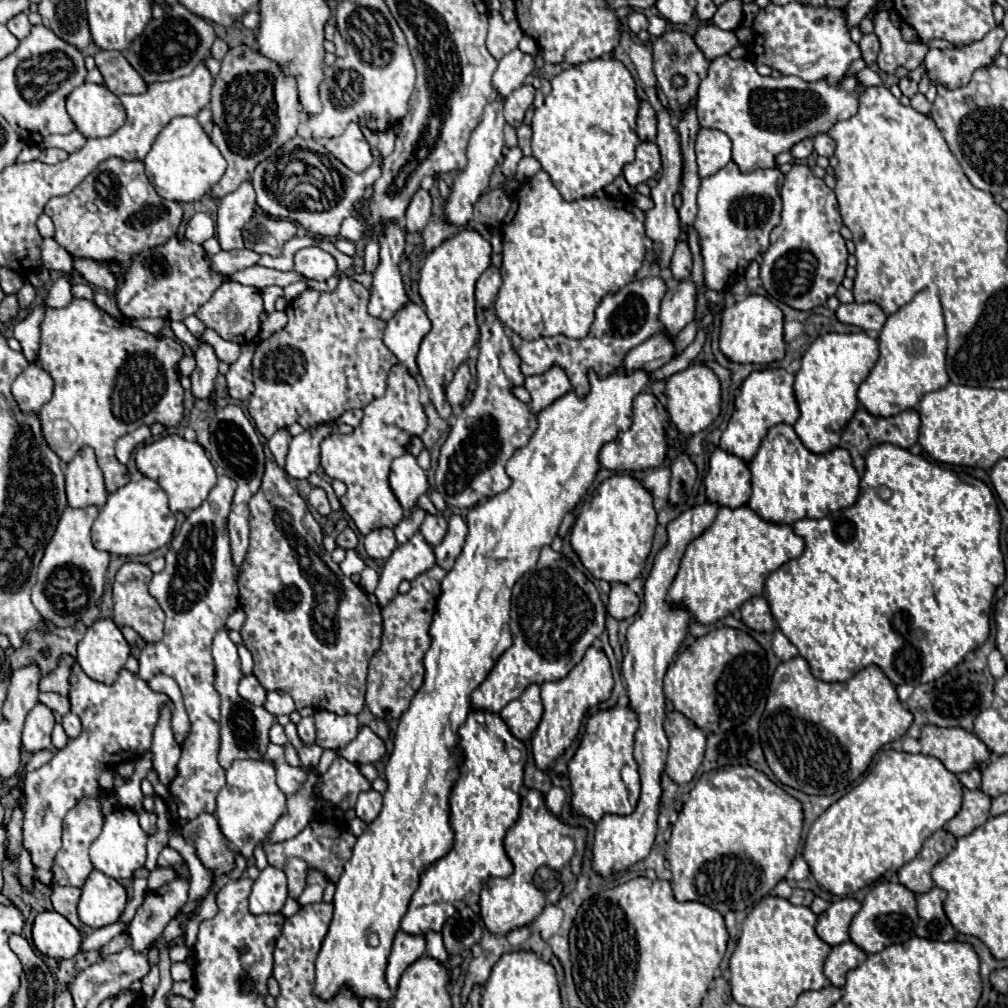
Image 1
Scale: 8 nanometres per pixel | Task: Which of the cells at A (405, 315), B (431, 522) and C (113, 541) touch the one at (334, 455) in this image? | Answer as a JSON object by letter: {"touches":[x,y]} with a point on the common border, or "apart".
{"A":{"touches":[407,369]},"B":"apart","C":"apart"}

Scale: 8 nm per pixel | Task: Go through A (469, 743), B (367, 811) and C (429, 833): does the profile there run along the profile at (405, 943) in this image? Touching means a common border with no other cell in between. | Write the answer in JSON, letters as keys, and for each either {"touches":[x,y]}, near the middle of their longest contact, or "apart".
{"A":{"touches":[411,933]},"B":"apart","C":{"touches":[387,963]}}

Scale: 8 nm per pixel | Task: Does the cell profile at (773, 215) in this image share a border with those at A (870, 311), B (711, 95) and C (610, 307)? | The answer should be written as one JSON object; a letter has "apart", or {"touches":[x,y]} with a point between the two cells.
{"A":"apart","B":{"touches":[750,171]},"C":"apart"}

